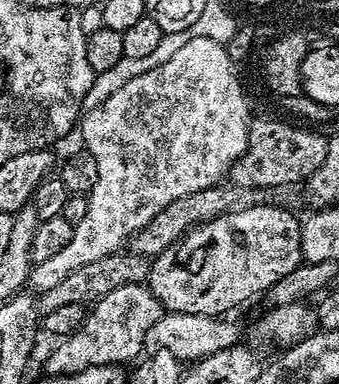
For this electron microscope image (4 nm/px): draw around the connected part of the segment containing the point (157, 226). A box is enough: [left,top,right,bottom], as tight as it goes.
[128,184,272,260]

